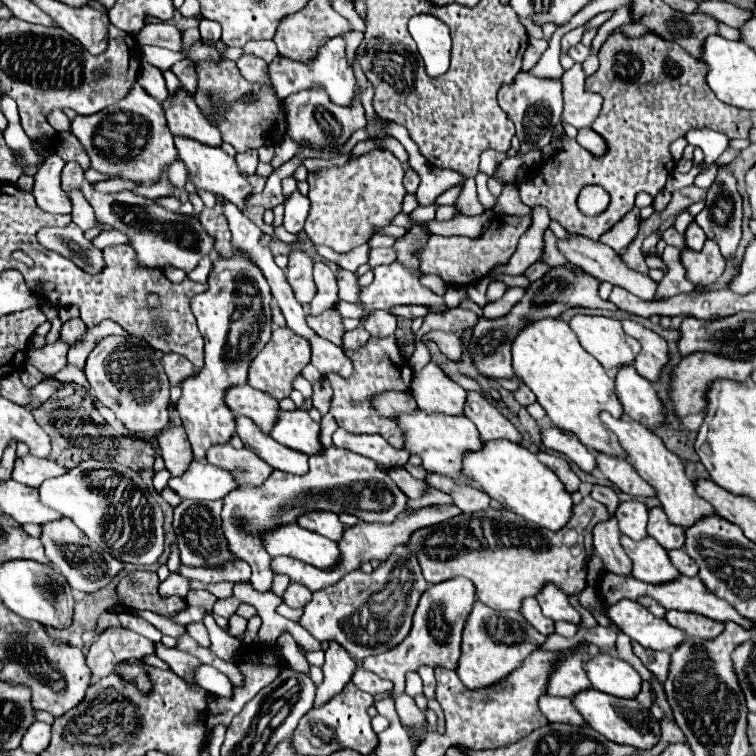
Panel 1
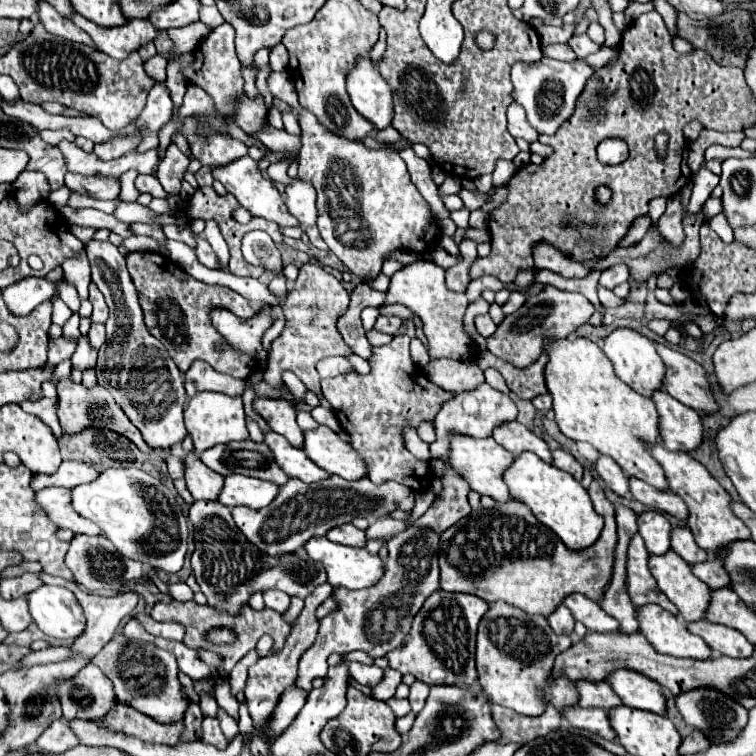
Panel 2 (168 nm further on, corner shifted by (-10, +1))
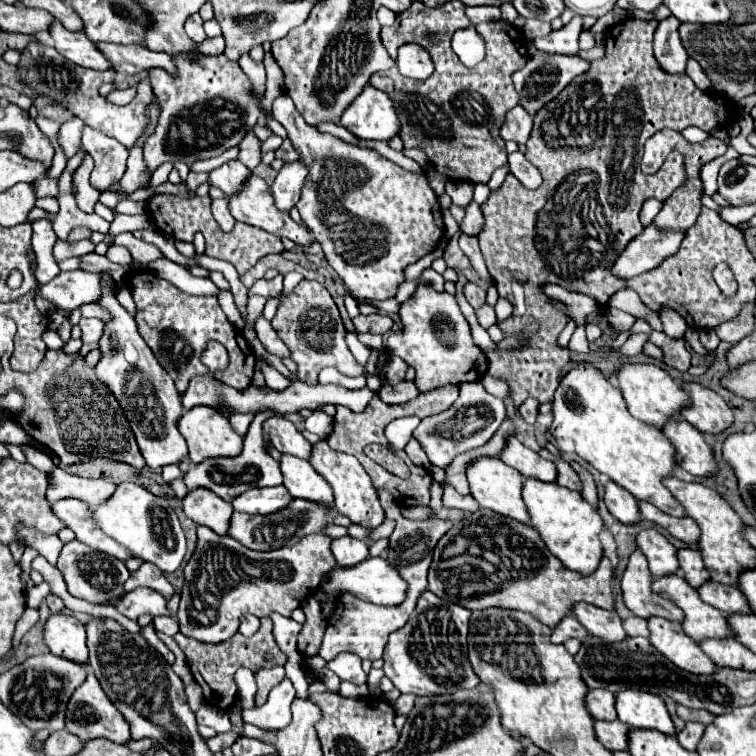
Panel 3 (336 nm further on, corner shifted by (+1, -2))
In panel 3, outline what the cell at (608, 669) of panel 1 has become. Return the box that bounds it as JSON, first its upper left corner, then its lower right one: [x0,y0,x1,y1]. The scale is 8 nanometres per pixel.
[616,689,674,735]

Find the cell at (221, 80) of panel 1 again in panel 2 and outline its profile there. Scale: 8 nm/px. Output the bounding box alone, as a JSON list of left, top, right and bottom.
[235,96,265,134]

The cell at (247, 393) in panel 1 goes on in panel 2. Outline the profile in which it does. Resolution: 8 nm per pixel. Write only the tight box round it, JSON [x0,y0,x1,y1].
[253,398,303,448]

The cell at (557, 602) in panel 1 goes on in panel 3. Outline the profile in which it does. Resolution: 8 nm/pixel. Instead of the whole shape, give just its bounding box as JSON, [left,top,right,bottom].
[572,603,626,641]

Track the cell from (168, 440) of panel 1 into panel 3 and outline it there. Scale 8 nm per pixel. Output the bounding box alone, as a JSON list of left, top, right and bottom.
[182,489,232,535]

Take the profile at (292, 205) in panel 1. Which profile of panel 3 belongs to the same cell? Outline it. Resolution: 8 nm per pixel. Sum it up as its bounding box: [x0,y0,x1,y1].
[270,161,308,213]

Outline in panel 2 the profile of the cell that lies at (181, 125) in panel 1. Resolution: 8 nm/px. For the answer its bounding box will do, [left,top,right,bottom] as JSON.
[181,118,249,168]

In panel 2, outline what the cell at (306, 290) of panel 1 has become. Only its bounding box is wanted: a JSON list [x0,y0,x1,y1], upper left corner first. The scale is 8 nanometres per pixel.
[265,264,353,396]

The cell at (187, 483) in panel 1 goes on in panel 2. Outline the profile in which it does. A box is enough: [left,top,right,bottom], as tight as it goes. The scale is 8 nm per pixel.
[219,474,279,510]

